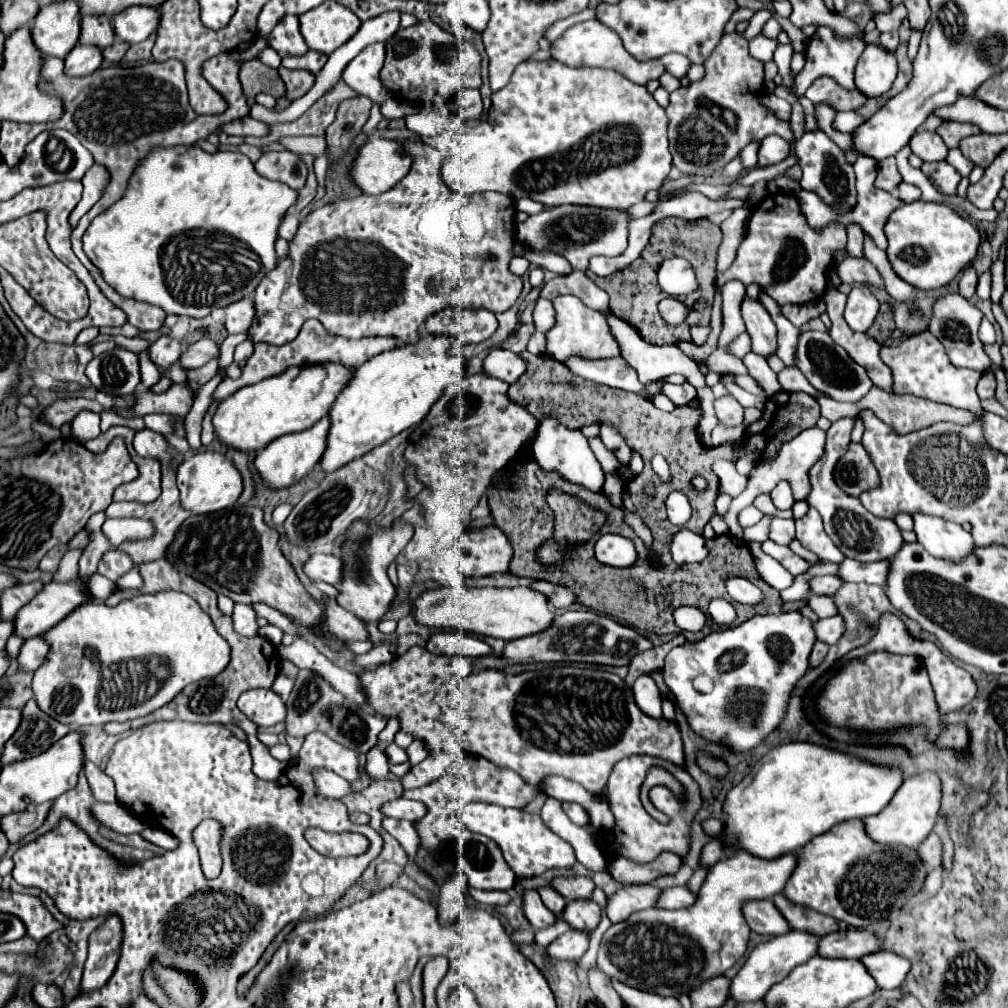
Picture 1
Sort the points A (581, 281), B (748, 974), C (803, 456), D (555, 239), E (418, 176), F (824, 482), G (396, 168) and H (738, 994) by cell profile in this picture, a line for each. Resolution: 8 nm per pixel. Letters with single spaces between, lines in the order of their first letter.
A
B H
C
D
E
F
G

